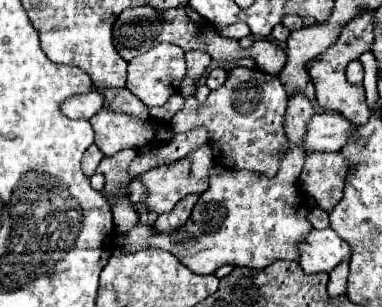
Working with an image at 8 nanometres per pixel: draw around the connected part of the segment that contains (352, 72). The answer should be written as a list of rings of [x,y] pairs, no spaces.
[[[351,61],[347,65],[347,81],[353,85],[363,83],[363,65],[359,65],[359,61]]]

